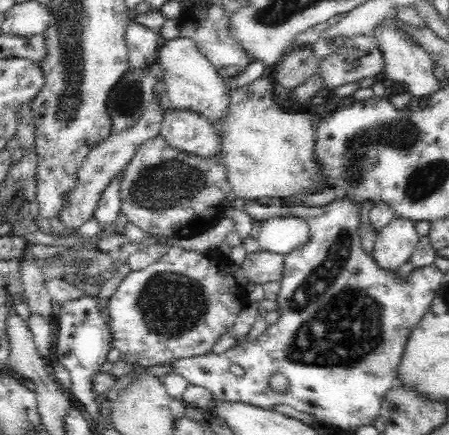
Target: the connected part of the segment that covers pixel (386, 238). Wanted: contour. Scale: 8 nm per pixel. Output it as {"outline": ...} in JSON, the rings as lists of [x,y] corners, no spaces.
{"outline":[[[394,218],[376,234],[370,256],[374,266],[382,273],[394,274],[402,265],[410,262],[420,237],[414,225],[414,222]]]}

